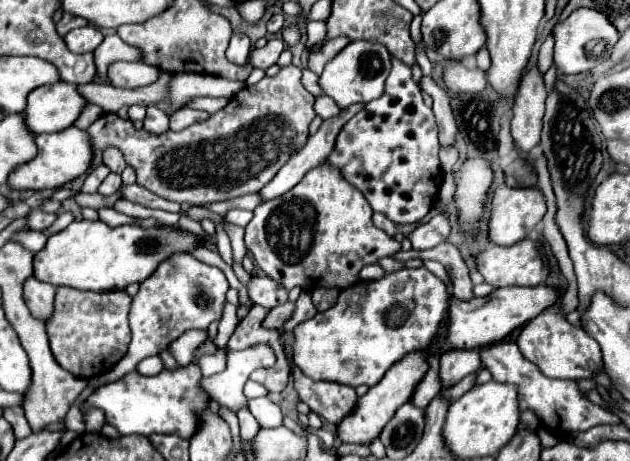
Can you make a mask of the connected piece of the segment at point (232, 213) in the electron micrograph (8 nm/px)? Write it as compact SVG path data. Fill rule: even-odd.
M230 209L226 213L226 219L234 225L240 225L240 227L246 227L252 219L252 211L246 211L246 209Z

